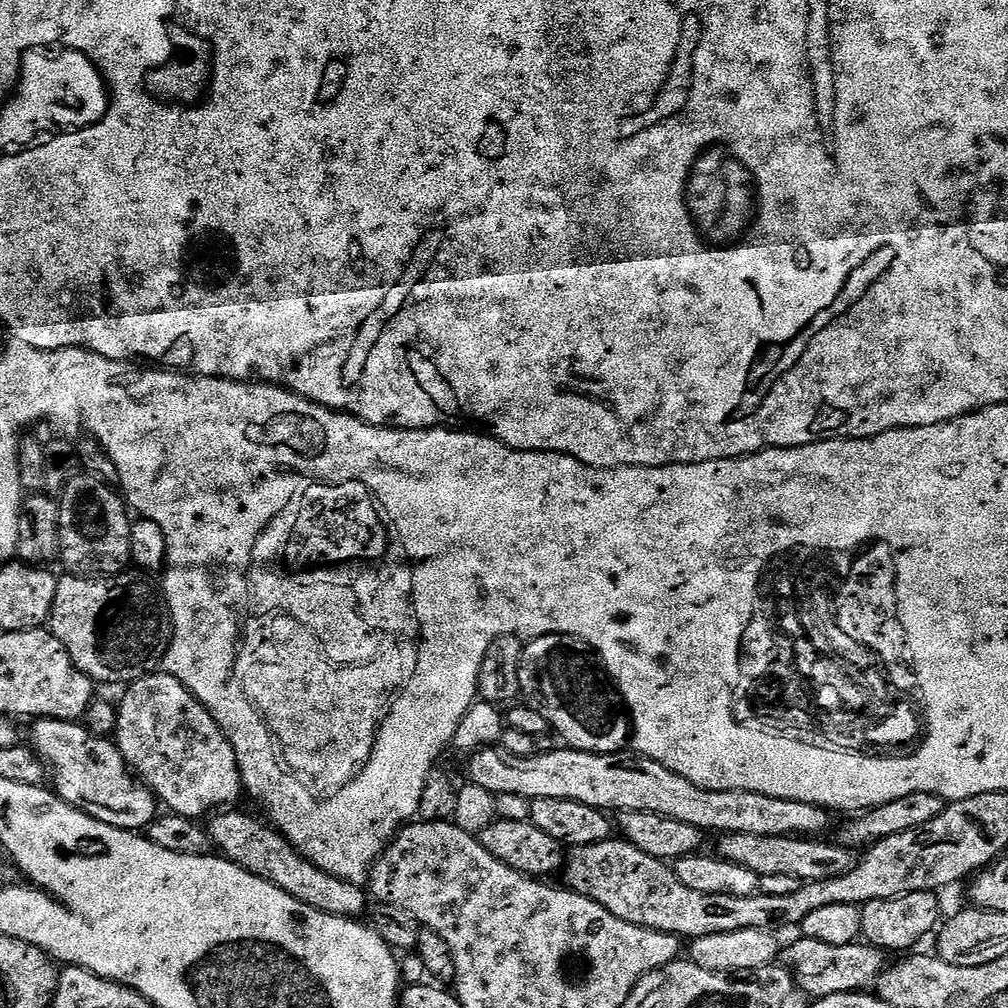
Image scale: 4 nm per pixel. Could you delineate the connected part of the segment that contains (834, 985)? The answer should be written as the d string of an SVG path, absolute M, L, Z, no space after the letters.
M800 938L796 948L789 950L788 956L792 959L791 967L794 969L796 983L809 998L871 989L886 967L885 953L867 942L832 946L830 942Z

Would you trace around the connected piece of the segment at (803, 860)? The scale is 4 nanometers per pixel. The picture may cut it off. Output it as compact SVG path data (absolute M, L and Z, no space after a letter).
M730 832L719 837L720 849L718 855L726 862L734 862L738 866L746 866L754 870L760 877L770 874L791 874L805 882L822 882L826 878L842 878L842 874L850 874L858 863L858 856L853 849L844 847L839 842L827 844L824 838L805 838L803 835L795 836L763 836L762 834L738 834Z

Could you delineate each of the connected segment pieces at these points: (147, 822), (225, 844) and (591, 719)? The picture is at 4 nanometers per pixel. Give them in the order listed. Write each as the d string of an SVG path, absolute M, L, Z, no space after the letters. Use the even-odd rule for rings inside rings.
M40 718L33 724L36 724L32 728L32 736L36 739L35 751L41 760L56 767L54 791L71 808L87 812L96 820L123 832L134 833L147 830L161 815L162 808L156 793L134 775L133 769L128 767L119 748L108 736L98 736L83 723L71 720Z
M224 810L211 817L210 835L213 845L227 859L234 864L239 864L250 874L286 890L298 902L306 902L323 912L335 916L363 917L365 889L358 884L351 884L334 874L328 874L307 860L302 852L284 837L283 832L275 827L263 824L256 816L247 816L240 810ZM224 851L224 852L223 852ZM364 891L364 892L363 892Z
M538 636L529 639L524 646L524 665L522 666L522 674L520 675L520 690L523 699L527 701L531 707L538 709L544 717L548 719L549 725L553 729L557 728L562 735L565 736L567 747L577 748L579 752L606 752L609 754L620 754L625 751L624 748L629 747L630 737L634 732L634 725L631 715L628 711L628 706L624 702L623 696L620 695L620 689L612 682L611 676L608 675L608 669L604 667L604 661L600 659L599 652L591 648L585 640L579 640L577 636Z

